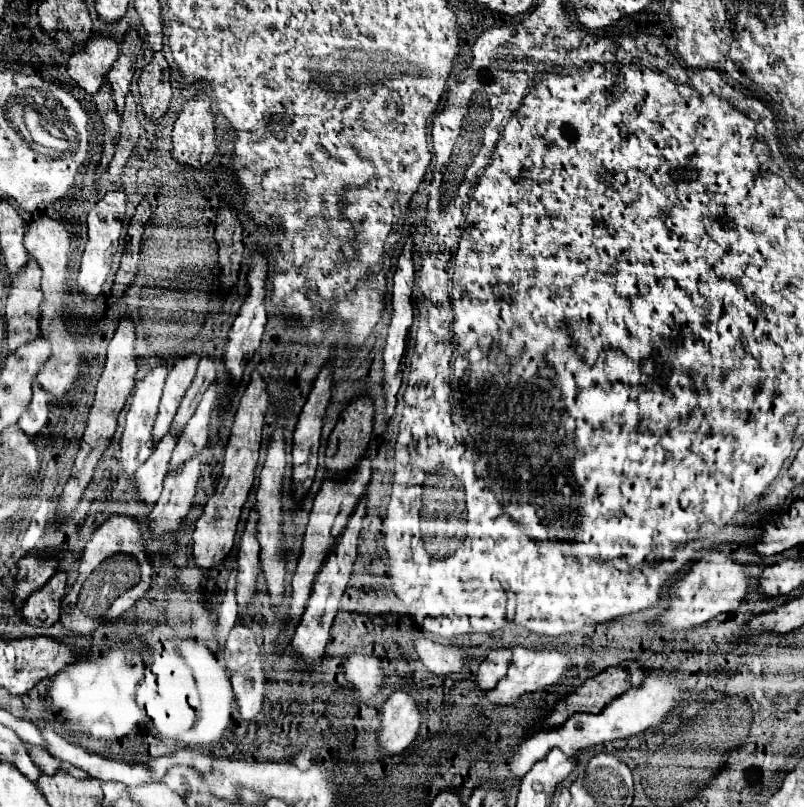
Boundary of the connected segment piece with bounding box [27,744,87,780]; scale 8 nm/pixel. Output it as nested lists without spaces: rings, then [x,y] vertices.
[[[27,744],[27,752],[29,752],[31,760],[35,762],[35,766],[41,770],[41,774],[53,776],[53,774],[57,774],[59,770],[65,770],[65,772],[73,774],[73,776],[79,778],[79,780],[85,780],[85,778],[87,778],[87,772],[83,772],[83,770],[79,770],[79,768],[75,768],[75,766],[63,762],[63,760],[53,758],[53,756],[51,756],[45,748],[41,748],[41,746],[31,746],[31,744]]]

